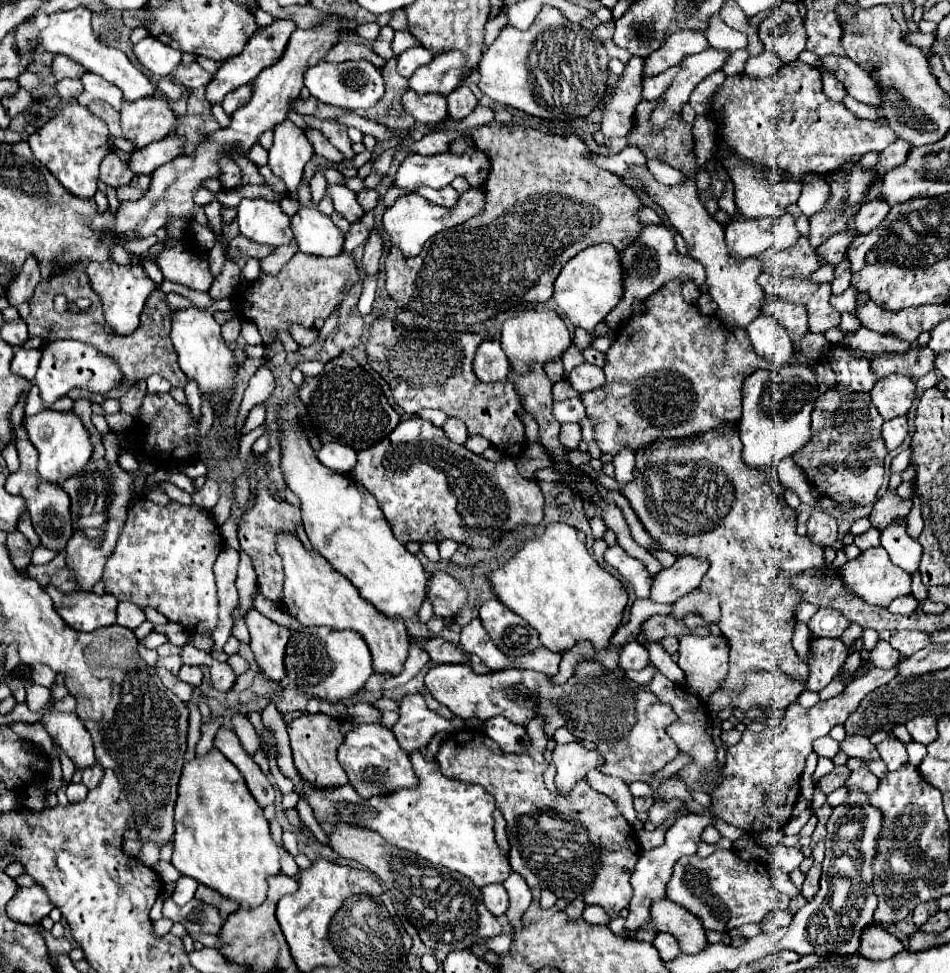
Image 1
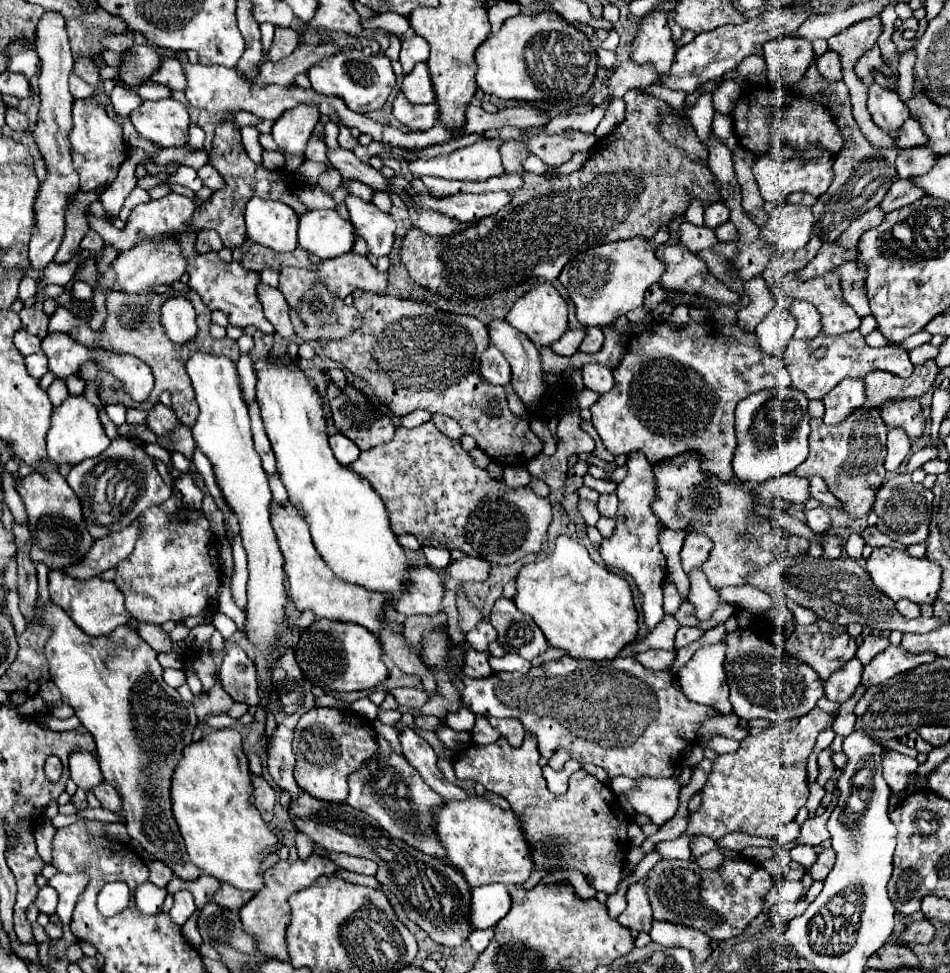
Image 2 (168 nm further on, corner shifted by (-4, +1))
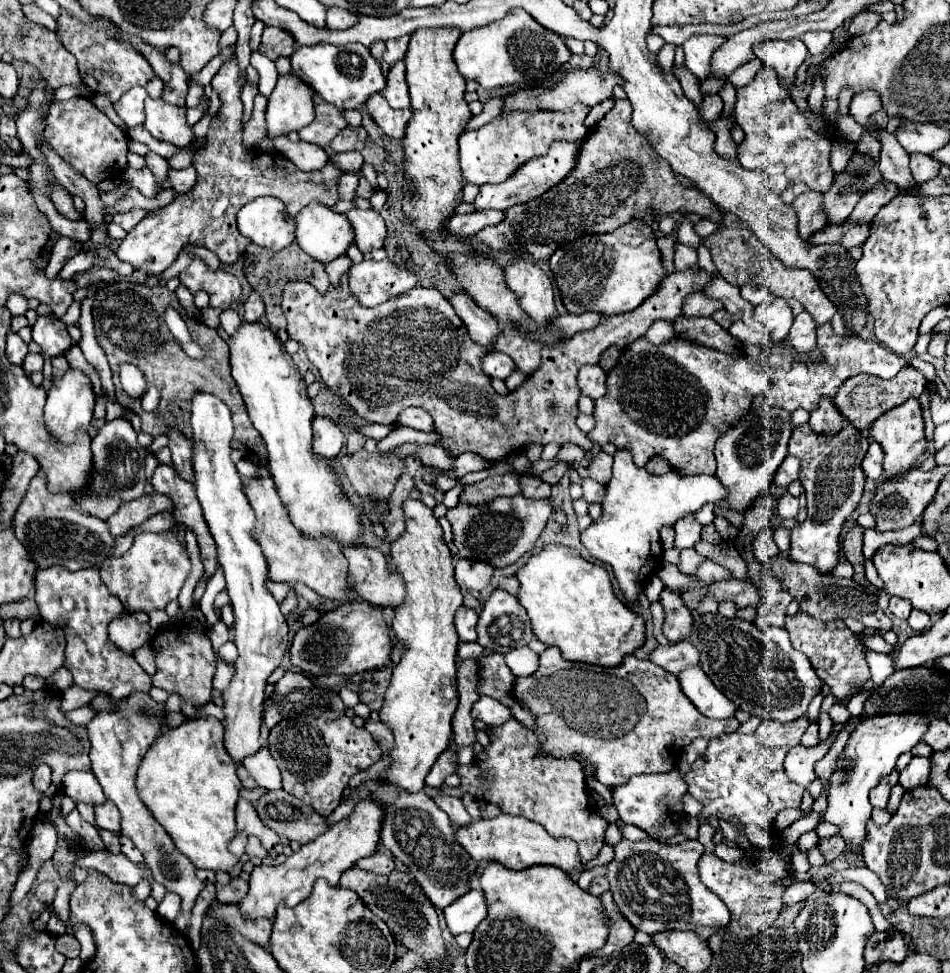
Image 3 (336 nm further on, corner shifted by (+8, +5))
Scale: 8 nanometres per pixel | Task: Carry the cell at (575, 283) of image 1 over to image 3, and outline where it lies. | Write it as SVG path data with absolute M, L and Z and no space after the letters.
M630 220L610 234L596 234L580 240L578 248L558 248L550 256L560 296L568 312L600 312L604 316L624 314L650 298L658 284L668 276L662 254L656 246L656 234L644 220Z

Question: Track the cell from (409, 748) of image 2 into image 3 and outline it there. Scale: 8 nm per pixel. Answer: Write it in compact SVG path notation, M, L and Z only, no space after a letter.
M426 786L424 792L428 792L428 794L436 800L436 804L448 814L452 826L456 826L456 828L464 828L464 826L468 826L468 824L472 822L472 818L470 818L468 812L464 810L462 800L452 798L452 796L444 796L444 794L440 794L438 788L428 788L428 786Z

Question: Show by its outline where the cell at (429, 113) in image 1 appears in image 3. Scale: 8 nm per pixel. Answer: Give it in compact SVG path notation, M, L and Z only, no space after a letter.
M372 94L362 108L372 116L372 120L378 124L378 128L388 138L394 138L394 140L400 140L404 136L406 124L412 118L410 108L394 110L394 108L388 106L388 102L384 100L382 94Z

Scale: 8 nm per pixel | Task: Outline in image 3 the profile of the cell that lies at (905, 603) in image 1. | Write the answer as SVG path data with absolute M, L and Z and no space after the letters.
M890 598L890 612L896 618L906 620L910 616L910 612L912 612L912 604L908 604L908 600L904 600L904 598Z

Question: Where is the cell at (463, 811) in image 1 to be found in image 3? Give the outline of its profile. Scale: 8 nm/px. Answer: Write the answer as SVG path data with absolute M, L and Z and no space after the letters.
M500 814L492 820L474 820L468 828L456 828L456 836L464 850L476 860L496 860L512 870L524 870L536 864L550 864L562 868L566 874L576 874L582 868L578 846L572 838L554 838L540 824L524 820L522 816Z

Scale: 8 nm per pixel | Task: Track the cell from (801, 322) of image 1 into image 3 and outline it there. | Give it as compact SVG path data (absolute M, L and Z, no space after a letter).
M802 312L794 318L794 324L790 328L790 342L796 350L812 350L816 348L816 322L808 312Z

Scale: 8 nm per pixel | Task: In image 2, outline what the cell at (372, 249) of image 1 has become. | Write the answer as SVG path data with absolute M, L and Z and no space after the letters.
M348 194L346 206L350 212L350 222L356 232L366 240L370 254L388 256L394 242L394 220L390 214L380 212L372 202L364 202L358 196Z

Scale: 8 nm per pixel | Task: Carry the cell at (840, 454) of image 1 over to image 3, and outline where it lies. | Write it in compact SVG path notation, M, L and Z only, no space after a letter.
M808 424L794 428L792 438L788 442L788 454L800 460L800 482L804 486L804 494L808 500L808 516L804 522L794 526L792 544L790 544L790 560L810 564L820 574L828 574L838 564L840 552L840 532L844 520L854 512L860 502L864 490L864 472L860 468L868 450L868 440L864 432L856 432L852 424L848 424L840 434L832 438L816 436Z

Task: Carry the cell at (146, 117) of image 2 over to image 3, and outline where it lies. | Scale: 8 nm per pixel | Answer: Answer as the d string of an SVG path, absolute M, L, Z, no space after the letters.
M146 100L144 128L156 138L174 146L188 146L194 140L194 130L186 122L186 108L172 106L164 100Z

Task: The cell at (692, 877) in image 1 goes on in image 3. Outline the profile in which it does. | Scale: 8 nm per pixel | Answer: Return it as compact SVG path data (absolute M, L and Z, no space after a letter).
M622 838L614 846L614 860L606 864L602 870L604 876L610 882L610 892L612 898L620 910L620 914L636 928L646 934L658 934L664 930L696 930L698 926L710 926L710 928L724 928L730 922L730 910L728 906L720 900L714 898L714 892L708 890L700 878L698 878L698 858L704 854L704 848L700 844L690 844L690 840L684 840L680 844L662 844L652 838L646 840L626 840Z

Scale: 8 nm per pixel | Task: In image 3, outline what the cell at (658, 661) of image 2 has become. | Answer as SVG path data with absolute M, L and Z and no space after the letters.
M682 640L674 646L658 646L650 654L650 660L654 664L658 664L660 668L664 668L666 672L670 672L674 676L678 676L688 666L696 666L698 658L700 656L698 656L696 648L692 648L692 644L688 644L688 640Z

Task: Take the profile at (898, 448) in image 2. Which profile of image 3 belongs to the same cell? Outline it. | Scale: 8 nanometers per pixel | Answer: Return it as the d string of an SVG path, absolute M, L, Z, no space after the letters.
M872 442L870 448L868 448L866 458L862 460L862 470L864 470L864 476L868 480L880 480L880 476L882 476L882 460L884 460L884 452L882 452L880 444Z

